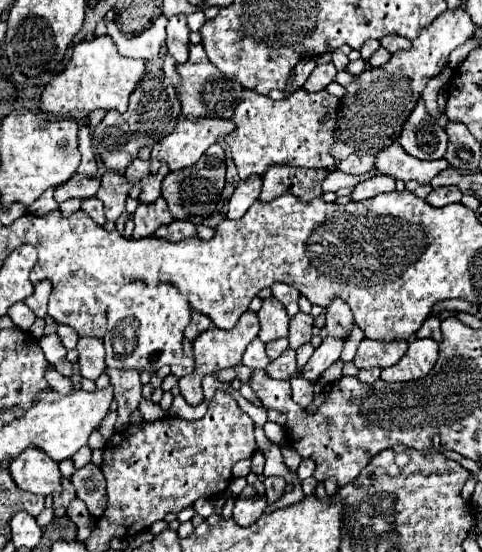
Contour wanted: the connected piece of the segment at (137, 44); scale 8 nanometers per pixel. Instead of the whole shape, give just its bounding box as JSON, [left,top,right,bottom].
[107,17,168,61]

